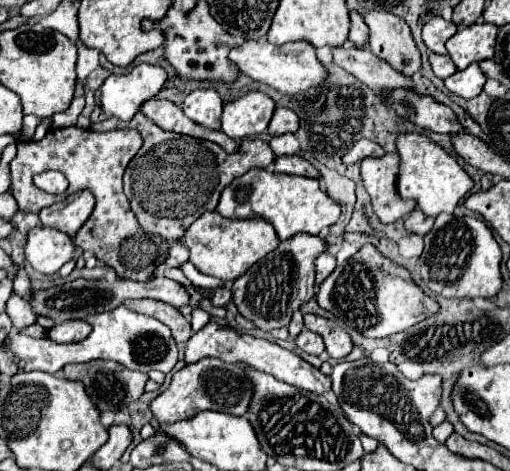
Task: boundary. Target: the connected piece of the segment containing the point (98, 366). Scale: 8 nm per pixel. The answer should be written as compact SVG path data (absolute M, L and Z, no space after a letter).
M105 359L65 365L65 367L61 369L61 375L63 375L65 379L71 379L71 381L83 381L87 395L91 397L93 405L95 405L99 411L127 409L127 405L129 405L131 401L135 401L135 399L141 397L143 387L145 387L145 383L147 383L147 375L145 375L145 373L125 369L125 367L119 365L117 361L105 361Z

